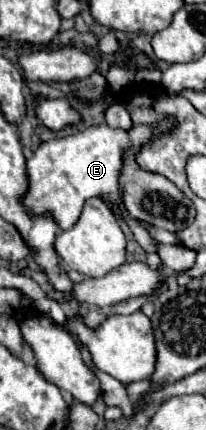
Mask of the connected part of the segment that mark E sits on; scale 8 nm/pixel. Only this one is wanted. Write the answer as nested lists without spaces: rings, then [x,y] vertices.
[[[166,119],[156,127],[134,125],[130,133],[110,129],[108,125],[92,125],[80,133],[42,143],[32,157],[26,159],[28,193],[24,193],[24,209],[28,209],[32,217],[50,215],[60,229],[70,229],[78,221],[86,199],[106,197],[112,203],[118,203],[118,177],[124,151],[130,145],[140,149],[144,143],[168,131],[172,125],[174,119]]]

